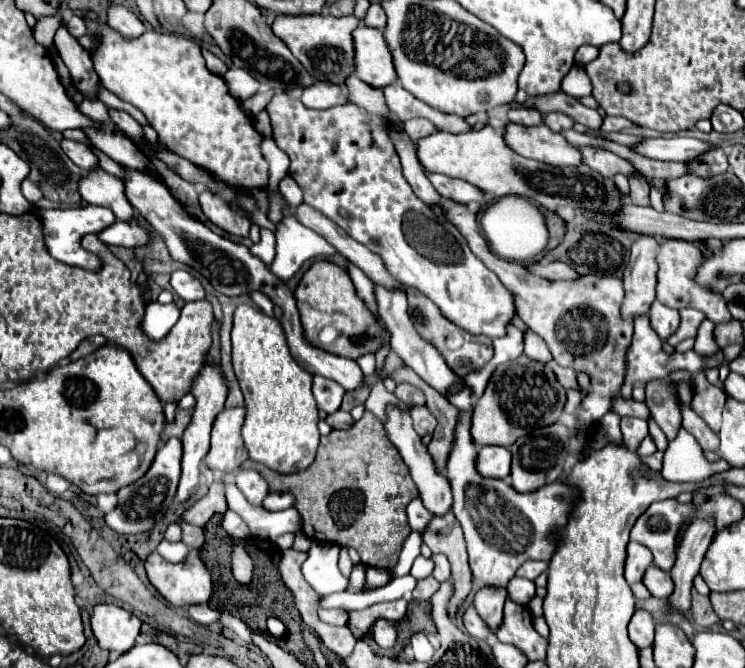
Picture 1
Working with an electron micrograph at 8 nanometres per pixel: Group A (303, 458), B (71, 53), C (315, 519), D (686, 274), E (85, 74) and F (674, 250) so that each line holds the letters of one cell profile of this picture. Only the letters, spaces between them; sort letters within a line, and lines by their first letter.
A
B E
C
D F

